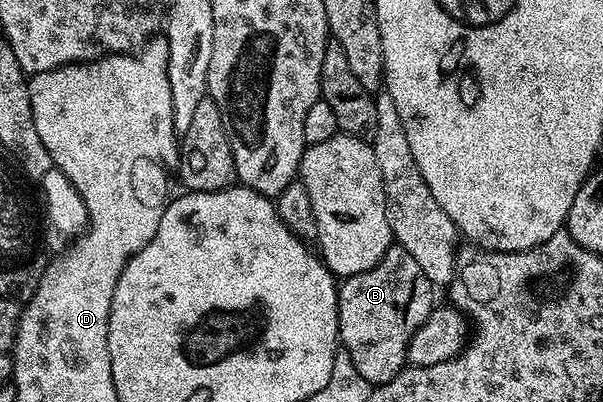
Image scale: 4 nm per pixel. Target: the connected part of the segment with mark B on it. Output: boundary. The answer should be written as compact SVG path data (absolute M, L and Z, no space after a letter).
M392 245L385 253L385 257L381 257L381 261L373 265L373 269L365 269L365 273L346 276L338 284L338 289L339 342L342 350L347 352L349 361L353 361L357 373L361 373L361 377L365 377L367 383L378 385L393 381L393 377L397 377L405 369L407 350L413 333L421 329L421 325L436 306L436 288L429 281L429 277L425 277L421 265L417 265L417 261L408 250Z

